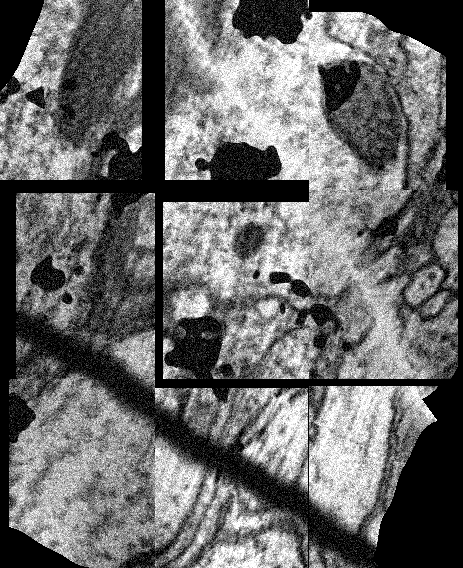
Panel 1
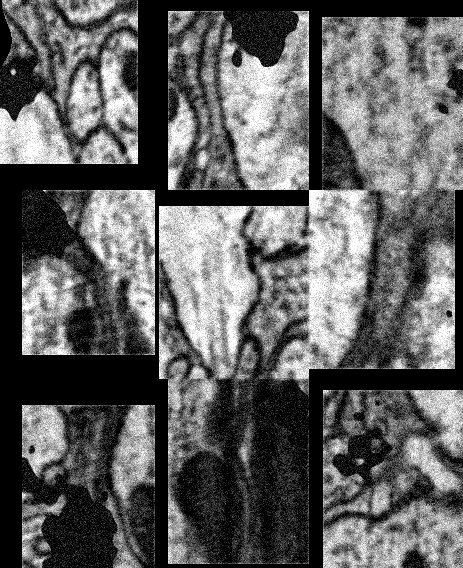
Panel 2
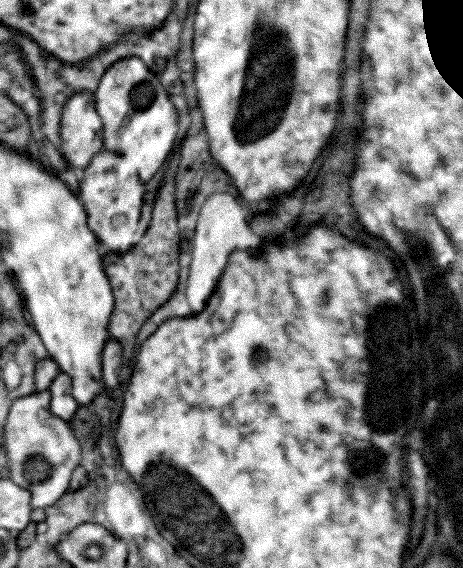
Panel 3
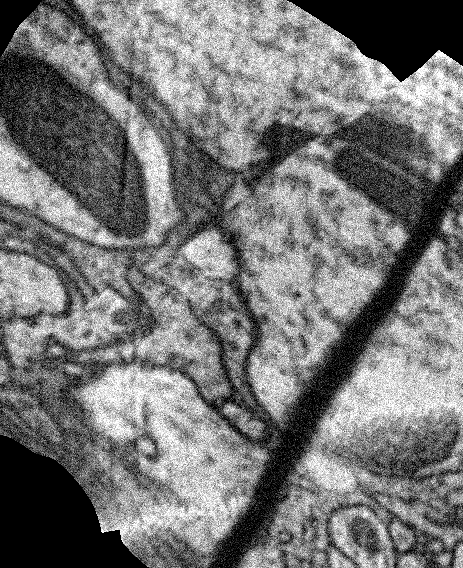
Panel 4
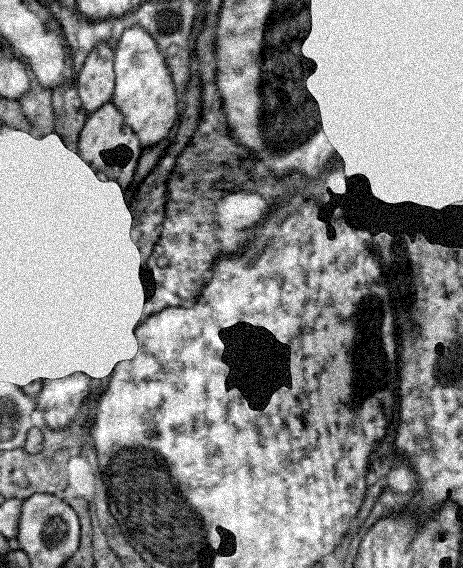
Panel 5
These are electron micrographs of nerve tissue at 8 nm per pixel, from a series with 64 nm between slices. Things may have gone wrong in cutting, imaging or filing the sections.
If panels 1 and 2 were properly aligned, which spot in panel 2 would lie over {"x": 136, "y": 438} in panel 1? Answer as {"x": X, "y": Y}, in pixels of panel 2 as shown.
{"x": 303, "y": 85}

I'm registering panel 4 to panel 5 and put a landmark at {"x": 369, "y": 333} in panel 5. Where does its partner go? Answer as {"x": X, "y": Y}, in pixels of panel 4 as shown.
{"x": 369, "y": 175}

